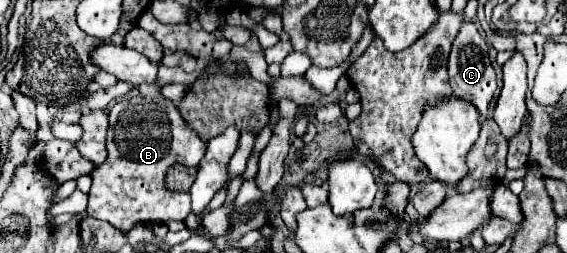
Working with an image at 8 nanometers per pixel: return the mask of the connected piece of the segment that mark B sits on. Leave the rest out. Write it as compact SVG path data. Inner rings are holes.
M163 95L153 97L133 97L123 99L115 103L109 111L109 133L107 133L107 159L101 167L95 167L91 173L93 185L89 191L89 207L87 215L107 221L117 229L129 231L137 223L167 223L171 219L185 221L185 217L191 213L191 195L189 193L177 193L167 191L165 187L165 173L171 165L185 163L185 165L197 165L205 153L205 143L201 137L183 121L179 109L173 105L173 101L165 99Z

